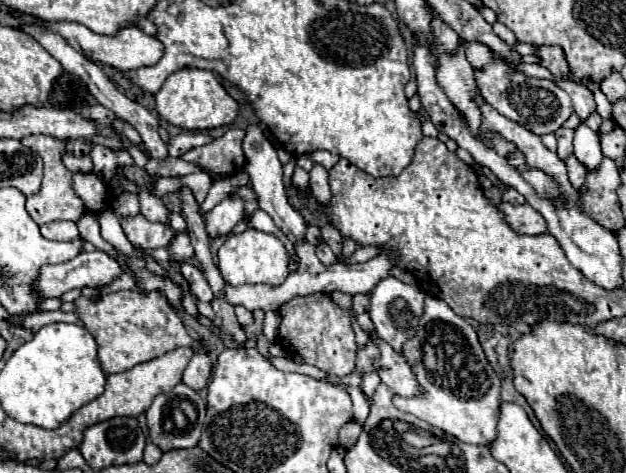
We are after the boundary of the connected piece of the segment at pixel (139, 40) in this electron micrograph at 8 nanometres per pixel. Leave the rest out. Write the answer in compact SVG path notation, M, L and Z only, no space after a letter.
M23 16L23 22L39 22L39 24L47 26L49 30L61 34L77 52L85 54L89 60L101 62L101 64L111 66L119 72L129 72L129 70L137 70L143 66L153 66L163 58L163 52L165 52L165 46L161 44L161 40L141 32L137 26L123 28L115 36L99 36L99 34L91 32L89 28L85 28L83 24L77 24L77 22L43 22L43 20L31 18L31 16Z

